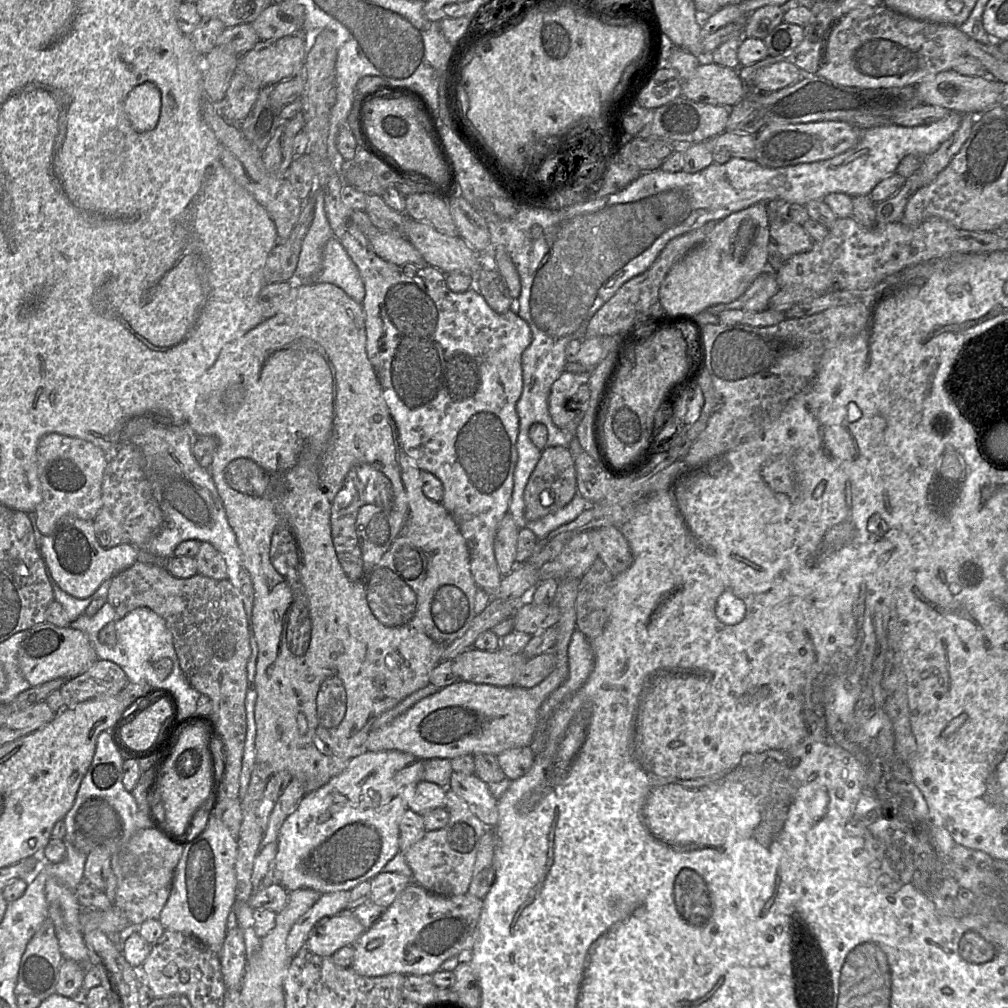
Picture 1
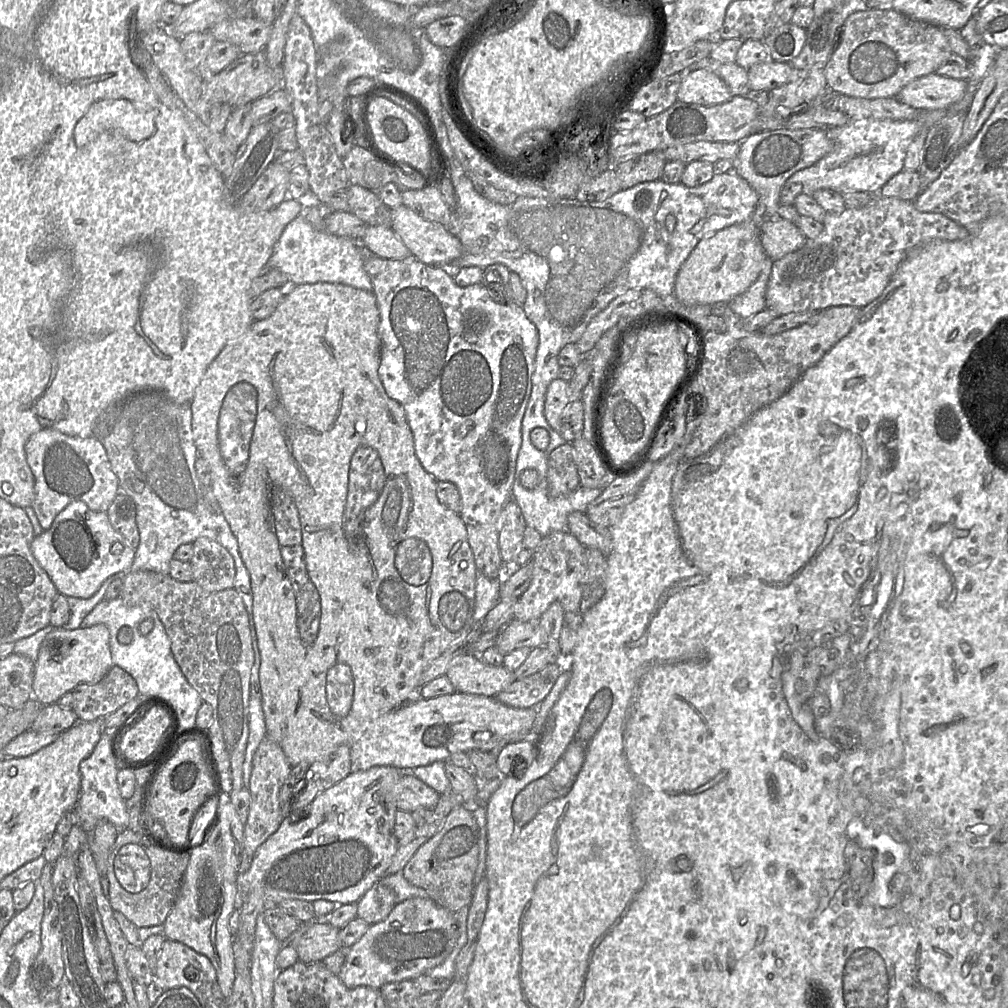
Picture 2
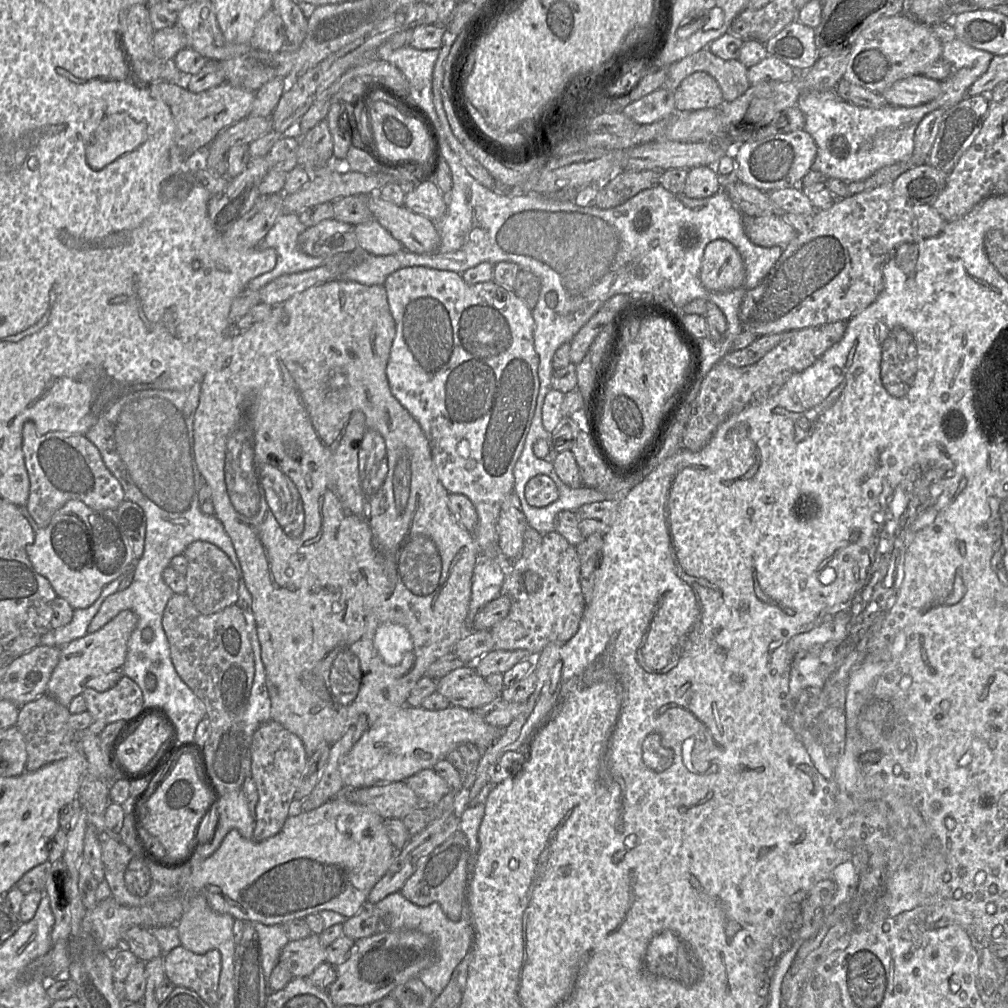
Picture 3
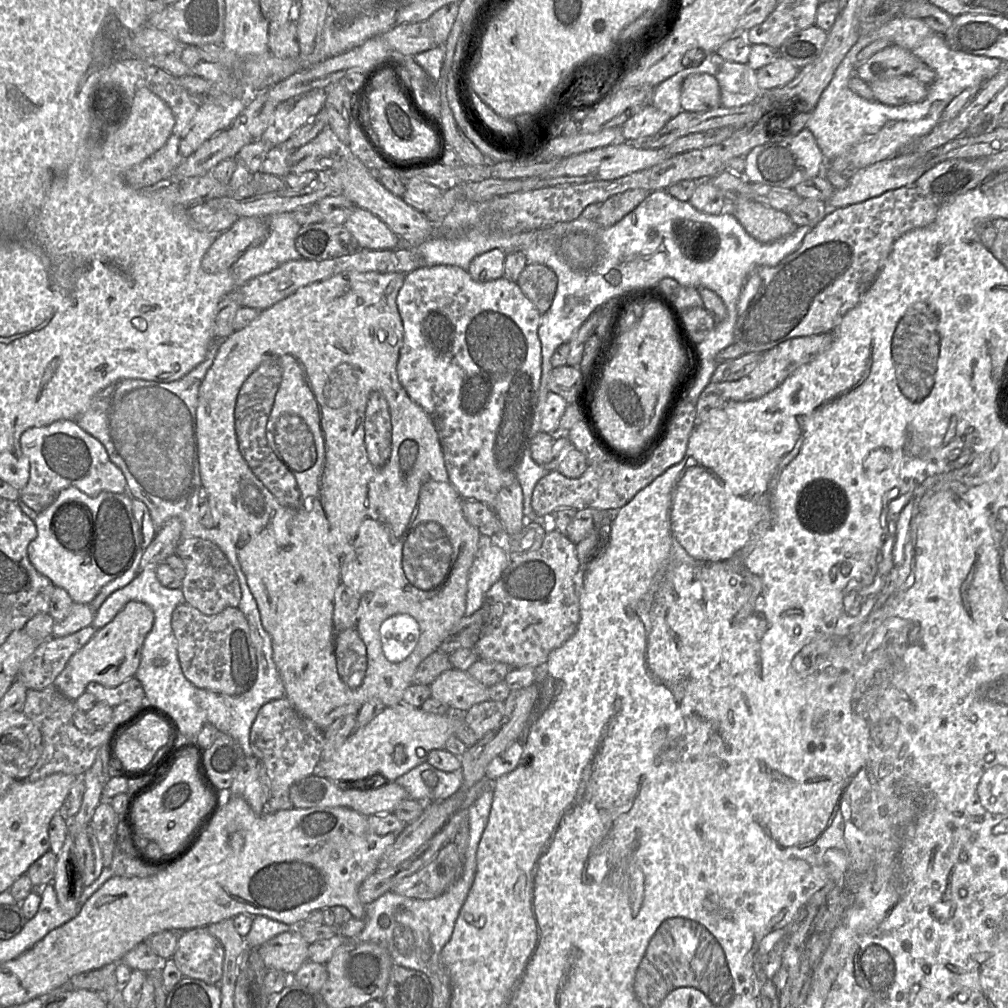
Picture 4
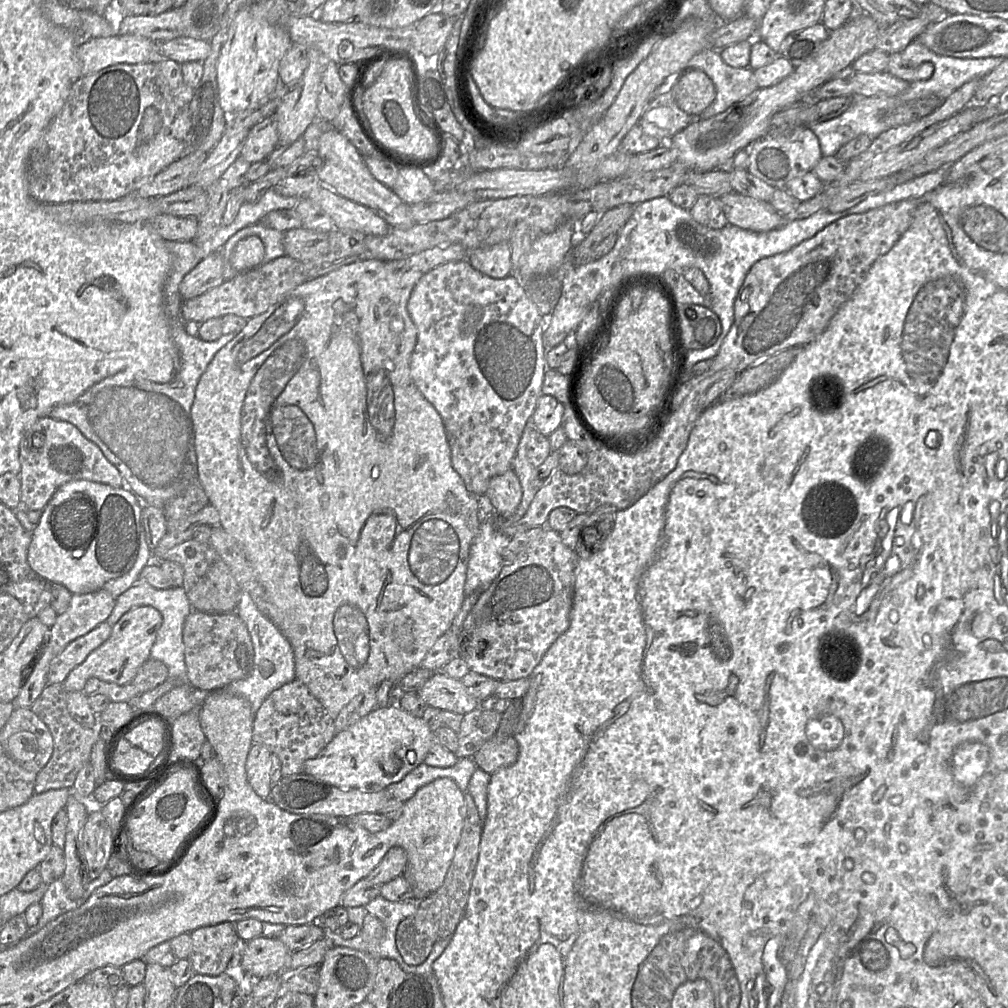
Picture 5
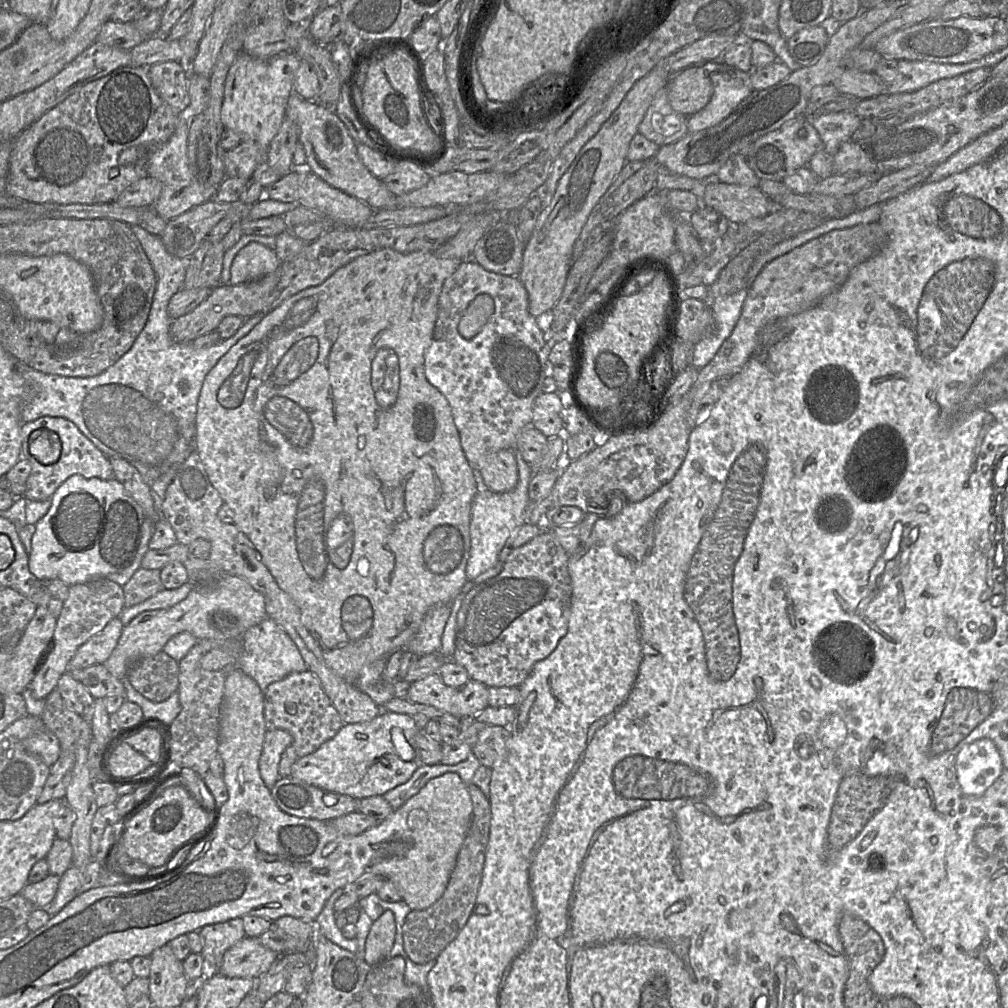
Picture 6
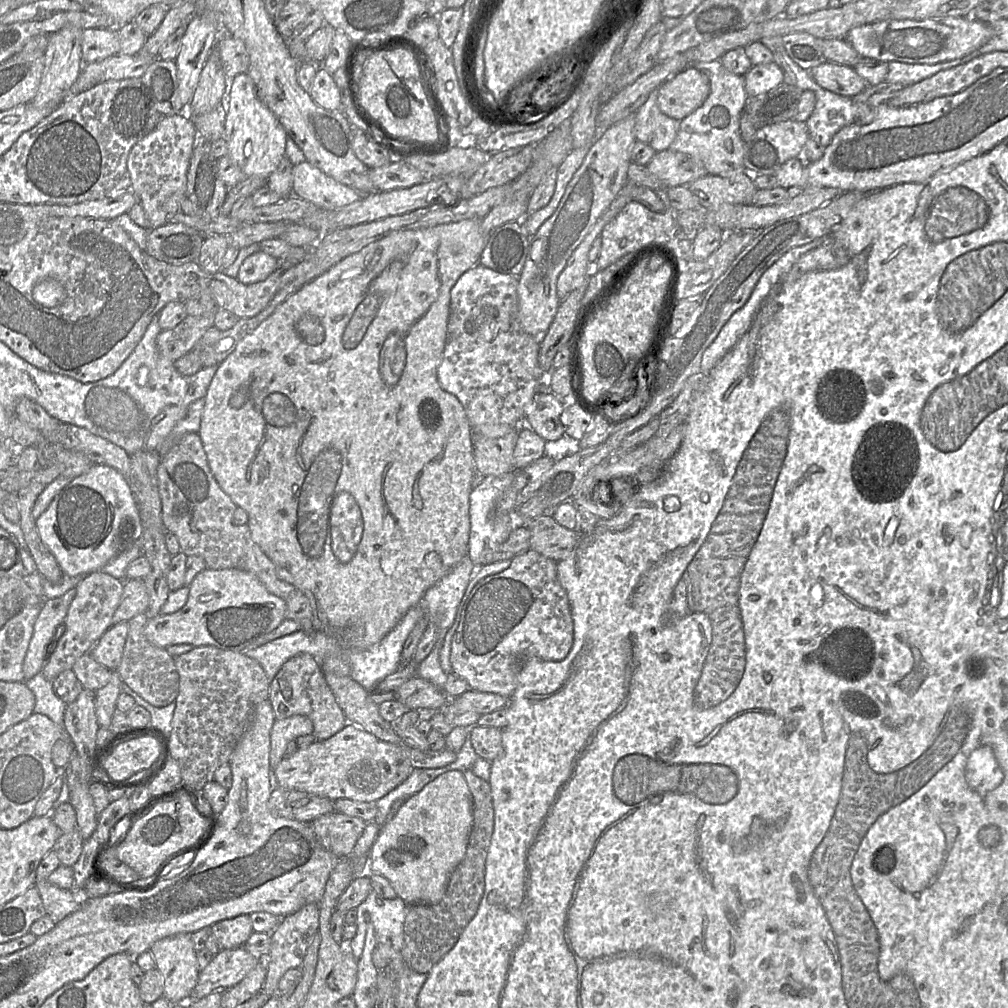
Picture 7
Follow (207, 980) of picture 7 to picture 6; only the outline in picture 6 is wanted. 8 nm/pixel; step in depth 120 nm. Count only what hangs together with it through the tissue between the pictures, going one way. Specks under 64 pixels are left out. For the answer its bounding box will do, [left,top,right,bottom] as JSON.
[216,937,279,980]

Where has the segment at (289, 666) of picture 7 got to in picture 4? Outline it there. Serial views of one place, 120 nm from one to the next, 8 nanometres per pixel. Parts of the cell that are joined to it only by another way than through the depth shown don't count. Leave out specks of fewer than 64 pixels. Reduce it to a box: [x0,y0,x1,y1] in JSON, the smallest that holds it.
[250,698,324,815]

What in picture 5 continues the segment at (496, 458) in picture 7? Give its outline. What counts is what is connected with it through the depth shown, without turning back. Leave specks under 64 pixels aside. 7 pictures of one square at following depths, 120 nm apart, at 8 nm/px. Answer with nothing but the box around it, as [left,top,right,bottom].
[481,468,522,515]

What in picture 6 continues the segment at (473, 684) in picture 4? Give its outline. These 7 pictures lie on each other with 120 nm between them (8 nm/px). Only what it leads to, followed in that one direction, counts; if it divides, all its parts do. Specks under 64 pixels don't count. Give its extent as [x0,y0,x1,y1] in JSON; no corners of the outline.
[407,674,460,718]

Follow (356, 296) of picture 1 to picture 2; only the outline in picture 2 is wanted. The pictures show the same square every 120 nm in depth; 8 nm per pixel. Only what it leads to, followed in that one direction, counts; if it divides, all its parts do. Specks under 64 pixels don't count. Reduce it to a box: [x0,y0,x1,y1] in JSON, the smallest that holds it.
[266,215,373,291]

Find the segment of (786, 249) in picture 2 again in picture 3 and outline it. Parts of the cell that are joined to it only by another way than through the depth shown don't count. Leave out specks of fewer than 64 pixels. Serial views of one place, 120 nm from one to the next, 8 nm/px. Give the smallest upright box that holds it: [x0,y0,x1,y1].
[743,215,798,248]

